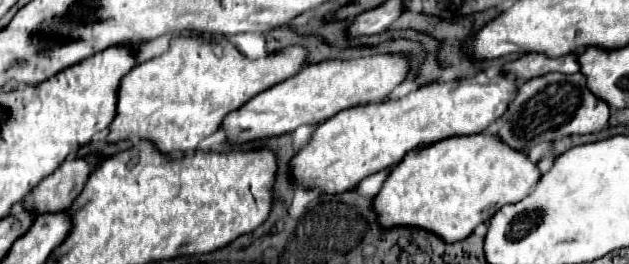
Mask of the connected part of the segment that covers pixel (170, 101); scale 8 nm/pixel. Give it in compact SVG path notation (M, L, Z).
M178 36L172 38L166 52L134 66L126 76L122 76L116 116L110 124L106 142L118 144L120 140L150 140L162 154L176 150L190 154L204 138L218 130L220 122L232 110L238 110L252 96L294 76L304 66L306 58L306 52L298 46L258 60L242 56L230 42L226 44L222 58L214 56L212 48L214 46L208 40L198 44L196 36Z

